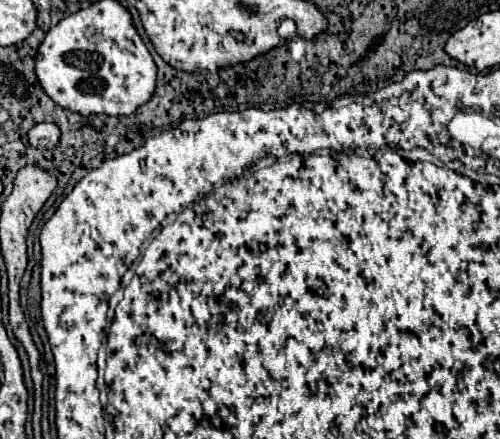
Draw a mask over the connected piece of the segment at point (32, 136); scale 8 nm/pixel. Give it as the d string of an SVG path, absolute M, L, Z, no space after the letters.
M53 122L35 124L29 130L29 144L33 148L55 148L59 142L59 128Z

